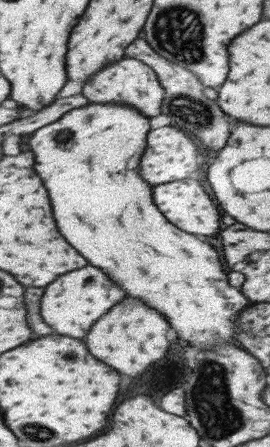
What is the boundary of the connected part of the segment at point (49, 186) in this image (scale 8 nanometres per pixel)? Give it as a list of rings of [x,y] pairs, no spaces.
[[[102,103],[68,111],[52,125],[33,131],[26,148],[34,153],[34,171],[48,191],[56,227],[66,243],[70,243],[92,267],[108,275],[126,297],[134,297],[150,309],[156,309],[156,313],[162,313],[180,341],[192,347],[198,345],[198,349],[204,351],[224,343],[238,345],[234,338],[236,317],[250,301],[238,287],[228,285],[220,257],[208,243],[176,229],[154,207],[150,185],[138,177],[138,159],[144,151],[146,131],[148,121],[144,115],[120,103]]]

